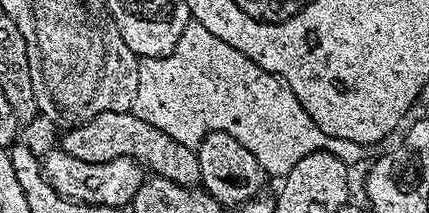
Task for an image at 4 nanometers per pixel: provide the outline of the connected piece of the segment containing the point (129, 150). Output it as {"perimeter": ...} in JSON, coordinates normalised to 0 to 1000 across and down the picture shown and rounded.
{"perimeter":[[[252,521],[212,549],[191,596],[166,596],[149,620],[138,671],[140,704],[166,718],[166,737],[184,737],[184,756],[214,765],[256,765],[277,737],[312,746],[357,822],[380,831],[389,850],[408,850],[408,869],[457,883],[473,822],[457,704],[417,662],[408,643],[389,643],[380,606],[361,606],[361,587],[343,587],[308,521]]]}

